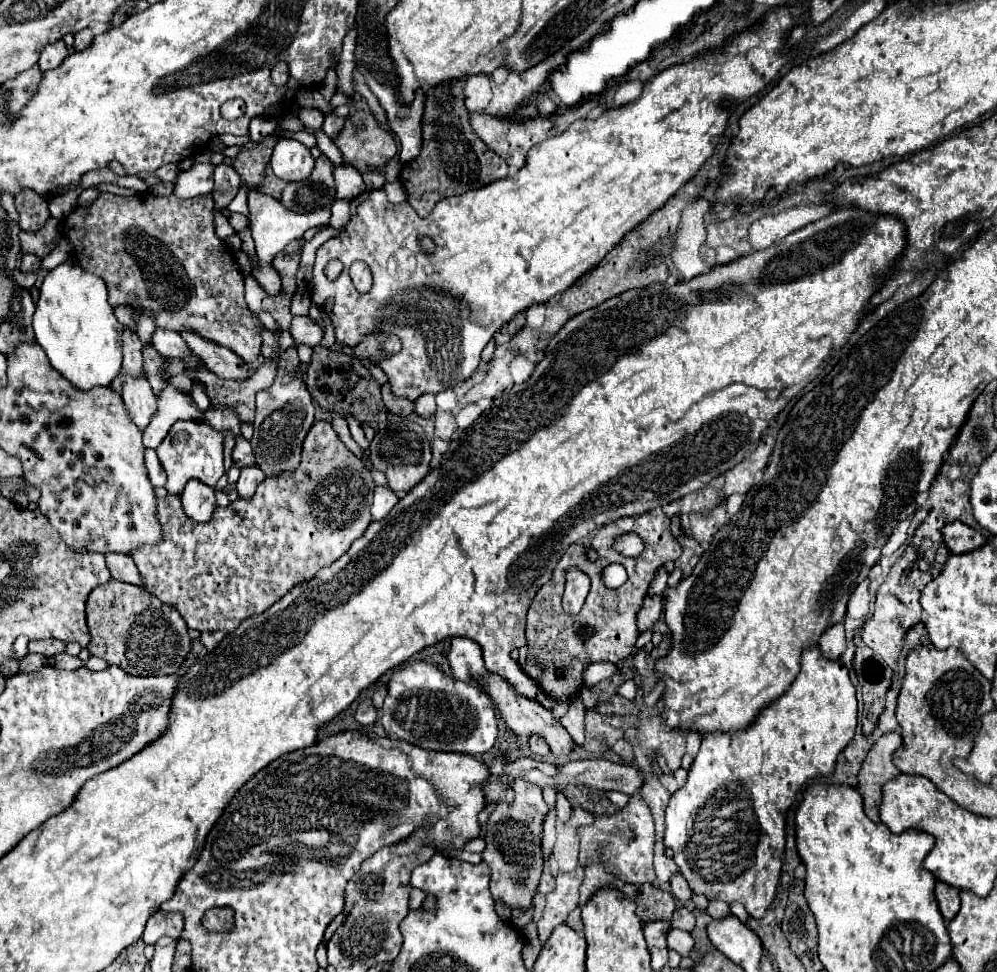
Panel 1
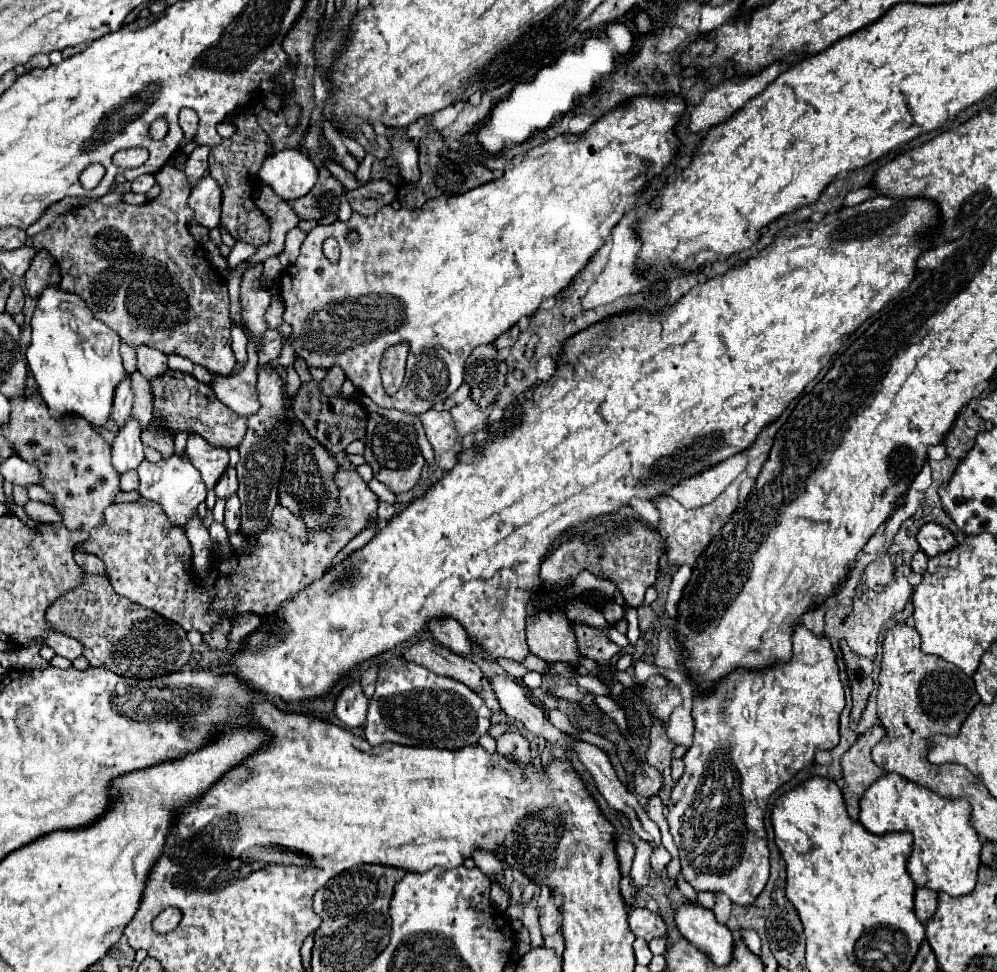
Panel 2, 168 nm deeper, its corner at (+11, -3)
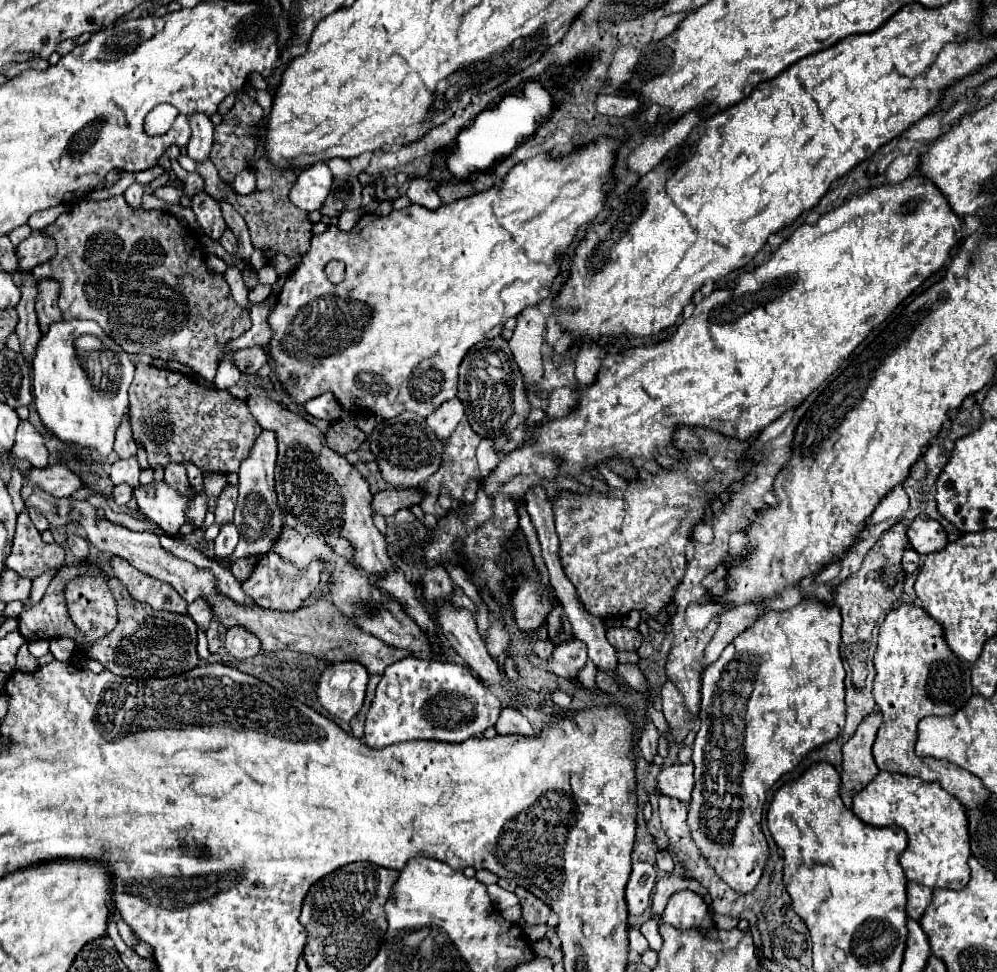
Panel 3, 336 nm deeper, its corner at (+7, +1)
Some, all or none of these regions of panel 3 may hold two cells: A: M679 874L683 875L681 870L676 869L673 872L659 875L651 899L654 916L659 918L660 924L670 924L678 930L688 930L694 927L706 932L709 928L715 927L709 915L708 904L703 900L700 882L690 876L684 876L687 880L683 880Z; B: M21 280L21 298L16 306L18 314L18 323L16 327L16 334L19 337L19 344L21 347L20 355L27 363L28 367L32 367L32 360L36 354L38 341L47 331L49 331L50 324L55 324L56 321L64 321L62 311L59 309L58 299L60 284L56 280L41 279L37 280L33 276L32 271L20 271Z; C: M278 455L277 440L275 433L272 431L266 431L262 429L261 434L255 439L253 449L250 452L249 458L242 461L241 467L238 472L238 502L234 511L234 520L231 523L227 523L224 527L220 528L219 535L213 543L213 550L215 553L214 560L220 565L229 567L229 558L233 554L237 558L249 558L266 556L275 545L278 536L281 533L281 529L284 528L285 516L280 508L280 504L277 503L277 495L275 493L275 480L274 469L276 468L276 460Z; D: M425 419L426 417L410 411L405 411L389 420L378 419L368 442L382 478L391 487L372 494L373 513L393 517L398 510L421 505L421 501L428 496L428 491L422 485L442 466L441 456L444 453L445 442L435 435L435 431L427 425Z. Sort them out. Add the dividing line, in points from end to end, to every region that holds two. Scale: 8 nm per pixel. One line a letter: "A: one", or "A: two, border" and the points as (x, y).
A: two, border (700, 894), (690, 889), (677, 890), (665, 902), (659, 917)
B: two, border (38, 281), (34, 307), (38, 328), (42, 334)
C: two, border (231, 521), (235, 524), (239, 537), (233, 551), (234, 553)
D: two, border (391, 487), (406, 488), (421, 487)

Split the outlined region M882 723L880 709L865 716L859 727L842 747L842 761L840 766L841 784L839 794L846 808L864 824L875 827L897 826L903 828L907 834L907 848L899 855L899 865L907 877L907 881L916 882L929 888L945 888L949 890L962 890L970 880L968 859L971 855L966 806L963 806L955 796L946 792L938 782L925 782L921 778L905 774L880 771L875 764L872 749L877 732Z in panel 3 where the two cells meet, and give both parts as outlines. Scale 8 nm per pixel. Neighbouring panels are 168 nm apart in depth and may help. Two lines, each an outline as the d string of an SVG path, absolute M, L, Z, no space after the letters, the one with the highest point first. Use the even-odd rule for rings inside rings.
M880 709L865 716L842 747L839 794L846 808L852 808L853 796L879 775L872 749L882 723Z
M879 771L879 775L869 782L863 790L853 796L852 808L855 816L864 824L875 827L897 826L907 834L907 848L899 855L899 865L907 877L907 881L916 882L929 888L945 888L962 890L970 880L968 859L971 855L966 806L955 796L946 792L938 782L925 782L921 778L905 774Z

